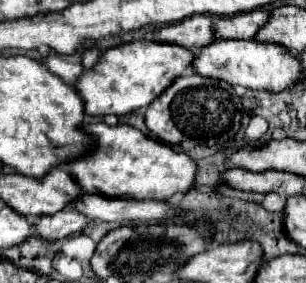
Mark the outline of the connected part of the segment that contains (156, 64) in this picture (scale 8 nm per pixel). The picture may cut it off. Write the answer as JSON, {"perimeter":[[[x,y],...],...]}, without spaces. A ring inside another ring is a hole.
{"perimeter":[[[136,40],[106,50],[104,58],[98,60],[98,64],[92,70],[86,70],[80,76],[76,88],[82,94],[86,114],[124,116],[138,108],[148,106],[154,98],[158,98],[178,76],[184,74],[186,68],[192,66],[194,58],[196,58],[194,50],[178,44]]]}

